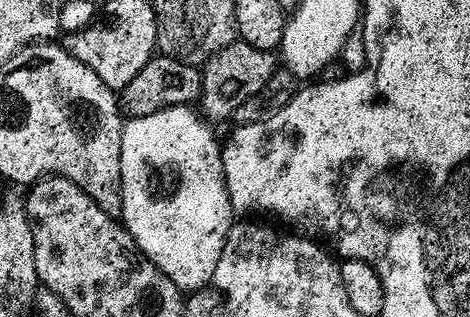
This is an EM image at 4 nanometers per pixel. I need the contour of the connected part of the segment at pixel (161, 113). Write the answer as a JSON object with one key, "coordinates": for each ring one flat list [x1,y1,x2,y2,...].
{"coordinates":[[175,105,157,108,151,112,138,113,136,116,125,116,122,120,120,174,117,177,118,183,121,183,119,197,121,199,121,218,124,225,144,255,186,293,193,292,203,285,206,287,212,281,228,230,235,220,235,213,231,206,230,195,227,194,226,180,223,174,222,145,219,140,217,142,212,130,207,126,209,124,193,110,188,105]]}

